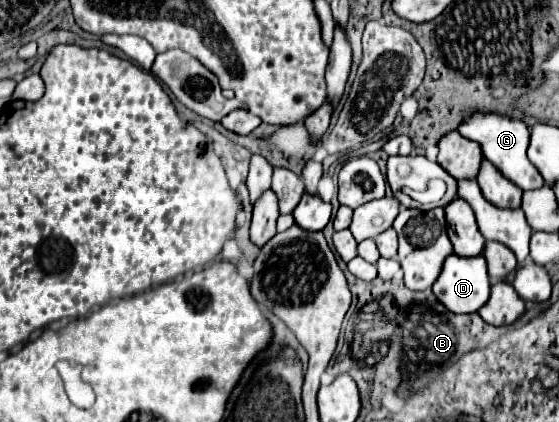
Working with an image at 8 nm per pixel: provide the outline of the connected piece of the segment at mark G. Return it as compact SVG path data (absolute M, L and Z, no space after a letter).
M473 114L459 126L459 132L473 140L479 142L483 148L483 156L503 172L507 180L511 180L515 186L519 186L523 192L527 190L537 190L543 186L543 178L535 170L535 166L527 158L527 146L529 146L529 130L521 120L513 120L507 116L497 116L497 114Z

